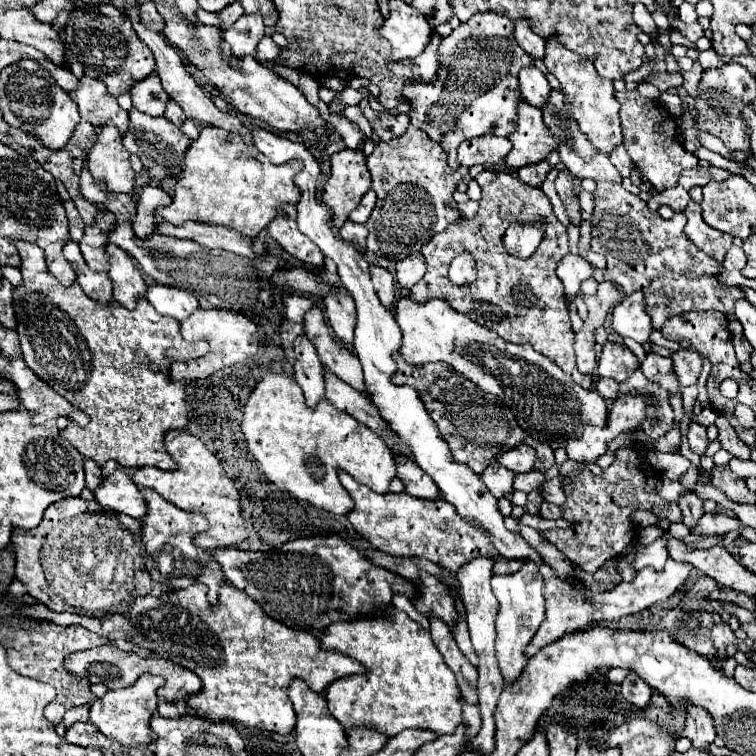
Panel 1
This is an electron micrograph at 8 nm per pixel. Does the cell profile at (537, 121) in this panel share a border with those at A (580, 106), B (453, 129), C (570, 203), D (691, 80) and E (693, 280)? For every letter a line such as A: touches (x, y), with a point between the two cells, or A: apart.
A: apart
B: touches (517, 120)
C: apart
D: apart
E: touches (549, 128)

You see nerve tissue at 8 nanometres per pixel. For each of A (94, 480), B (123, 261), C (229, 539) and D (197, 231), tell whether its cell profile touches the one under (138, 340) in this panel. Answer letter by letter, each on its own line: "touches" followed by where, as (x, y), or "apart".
A: touches (93, 461)
B: touches (127, 308)
C: touches (168, 454)
D: apart

